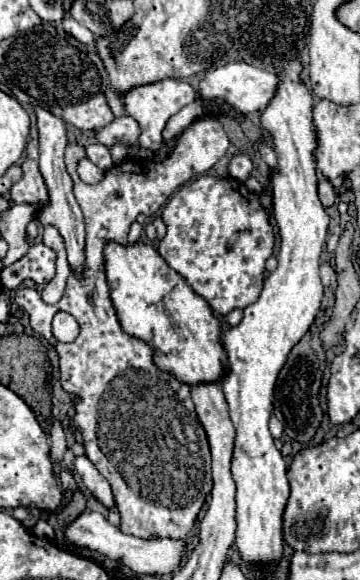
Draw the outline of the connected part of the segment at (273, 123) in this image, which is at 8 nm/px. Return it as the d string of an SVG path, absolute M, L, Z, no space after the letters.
M281 60L279 66L283 70L281 84L277 88L275 98L269 102L267 110L261 116L263 128L273 134L275 154L279 158L277 172L271 172L269 176L269 186L273 188L273 216L281 232L279 266L275 272L267 276L259 300L243 310L245 318L237 326L229 328L223 336L223 346L229 356L229 368L221 388L225 392L225 400L229 404L231 420L235 424L236 431L235 452L233 452L233 466L231 466L236 484L237 538L235 538L235 544L245 560L257 562L257 564L275 562L281 558L281 552L283 552L281 524L283 524L283 512L289 500L289 482L285 476L287 472L285 460L281 452L275 448L275 442L267 424L273 408L271 400L273 400L277 374L283 368L291 348L303 338L303 334L313 324L321 306L323 284L319 278L319 260L321 260L321 252L323 252L327 228L329 228L329 214L325 212L317 196L317 176L315 176L315 158L313 158L313 150L317 142L315 142L315 126L311 122L313 96L299 80L301 64L297 60Z

